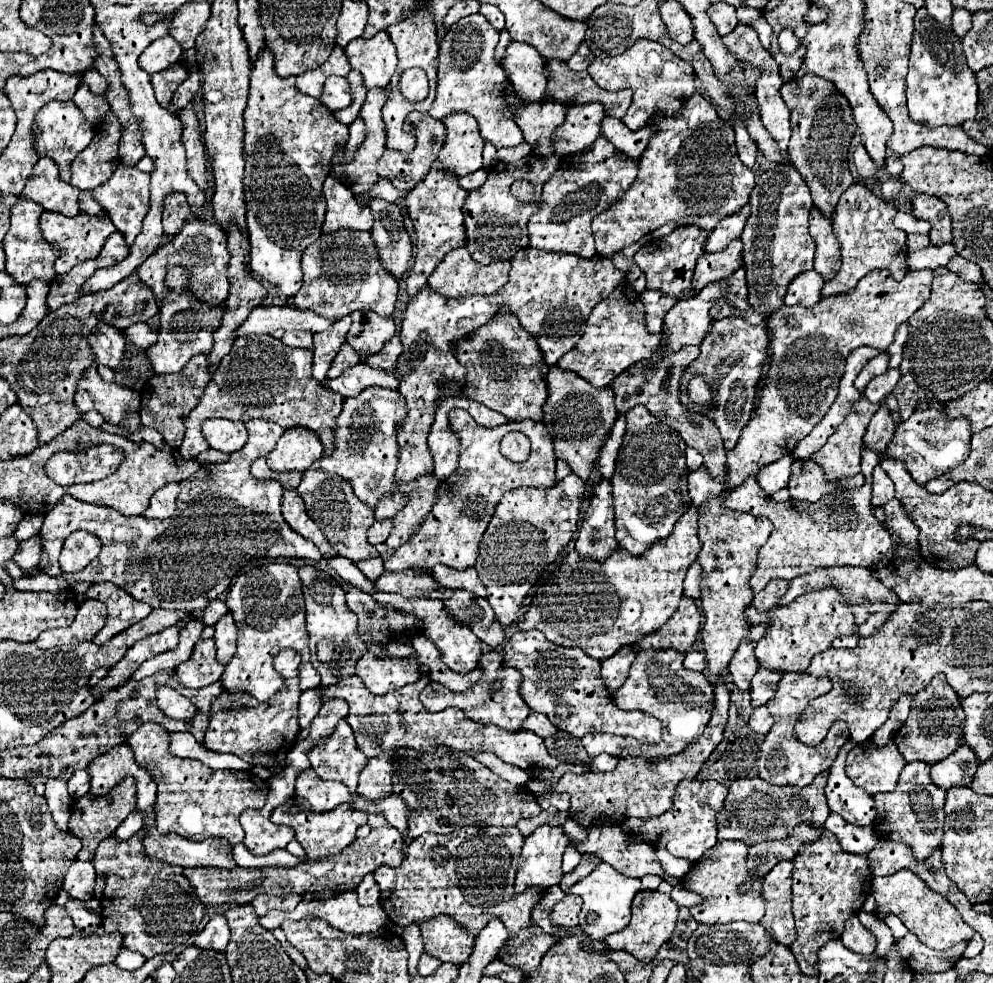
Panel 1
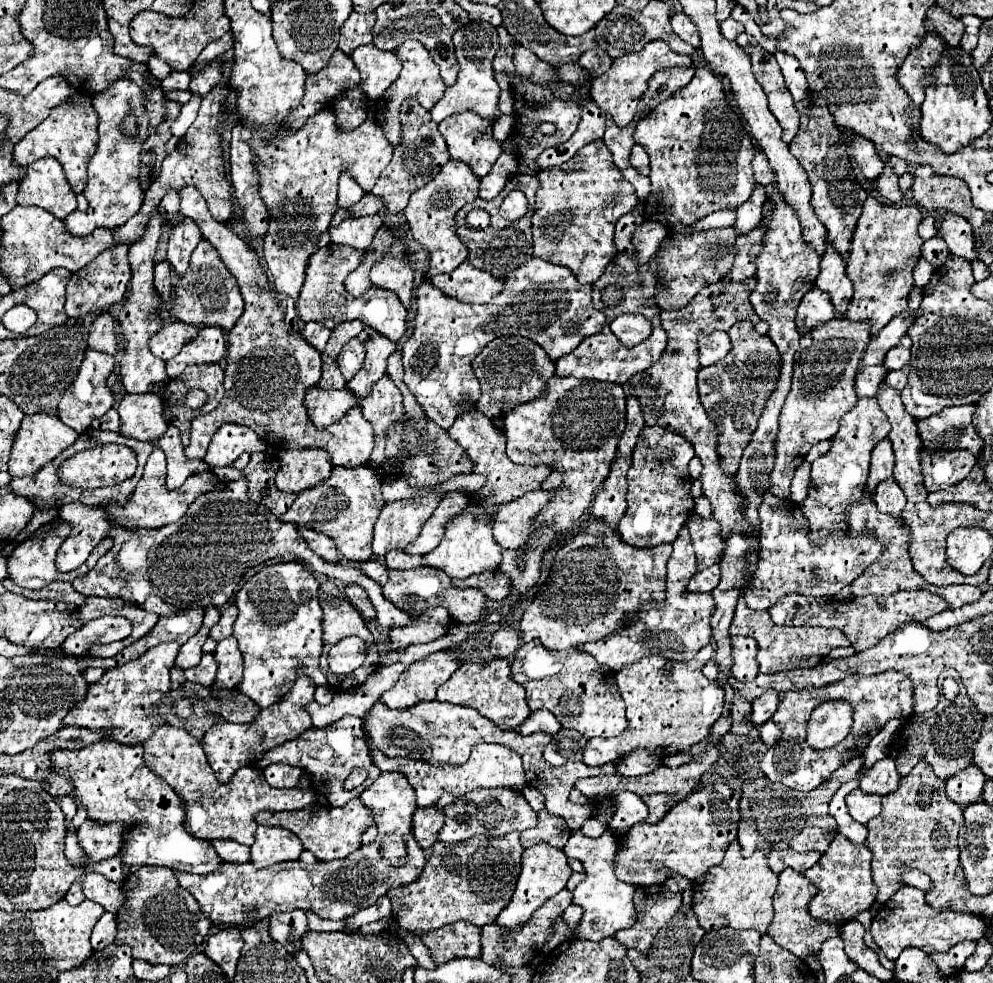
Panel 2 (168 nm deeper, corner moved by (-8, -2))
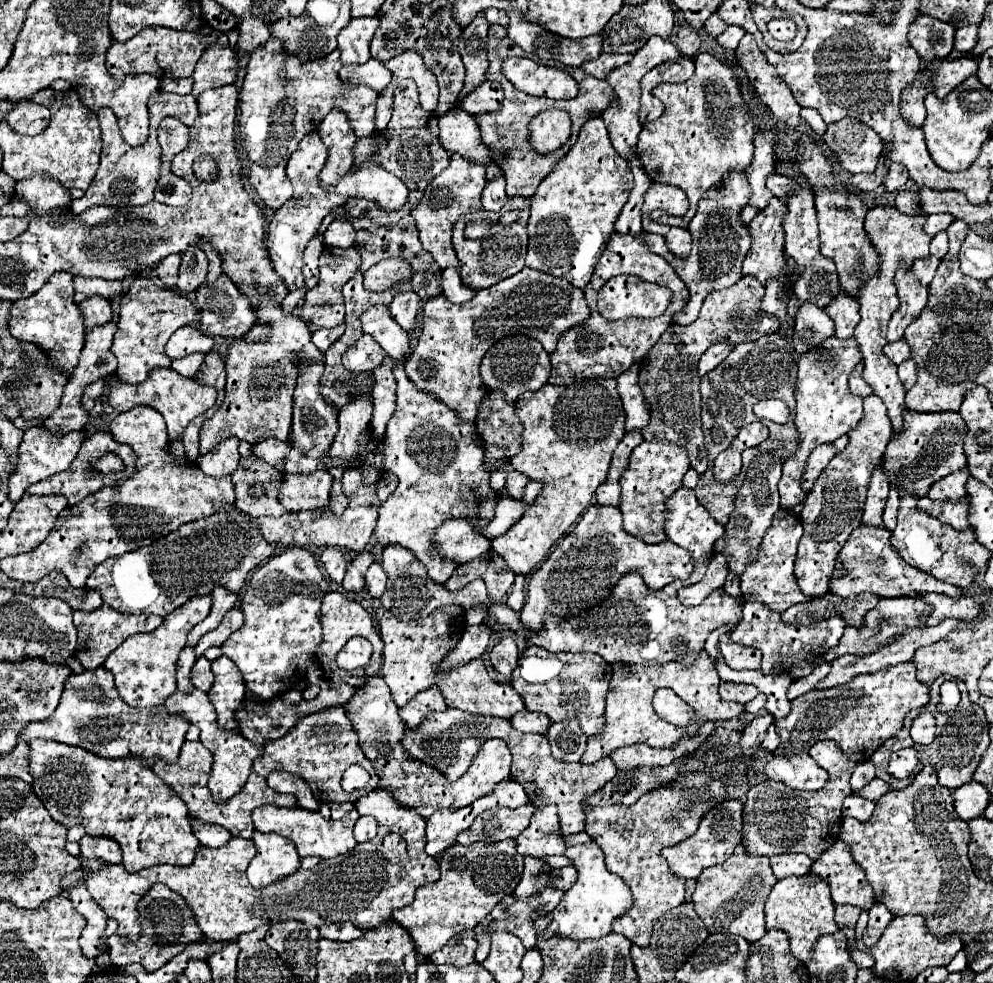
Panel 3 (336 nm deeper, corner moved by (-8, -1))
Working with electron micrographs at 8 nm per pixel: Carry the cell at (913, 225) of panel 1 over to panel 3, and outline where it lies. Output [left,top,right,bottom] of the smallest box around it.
[924,213,954,235]

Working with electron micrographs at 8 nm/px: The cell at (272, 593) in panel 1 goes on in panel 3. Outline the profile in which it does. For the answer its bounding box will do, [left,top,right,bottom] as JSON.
[222,547,330,699]

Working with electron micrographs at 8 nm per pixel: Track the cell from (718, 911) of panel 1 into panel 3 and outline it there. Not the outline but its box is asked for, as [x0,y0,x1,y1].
[692,845,778,943]

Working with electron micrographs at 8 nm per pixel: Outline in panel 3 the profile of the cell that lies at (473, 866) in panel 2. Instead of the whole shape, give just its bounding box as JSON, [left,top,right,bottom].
[394,839,524,959]

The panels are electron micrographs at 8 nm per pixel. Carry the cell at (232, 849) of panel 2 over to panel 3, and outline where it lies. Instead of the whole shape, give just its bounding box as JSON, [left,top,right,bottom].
[190,819,232,847]

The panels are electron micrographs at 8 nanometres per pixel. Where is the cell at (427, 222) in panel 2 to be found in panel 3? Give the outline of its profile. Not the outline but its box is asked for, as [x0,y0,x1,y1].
[412,153,486,269]

